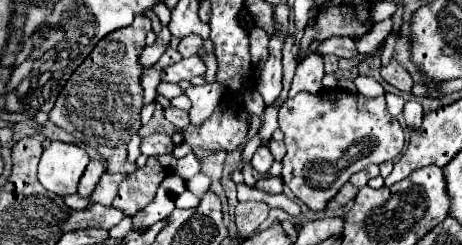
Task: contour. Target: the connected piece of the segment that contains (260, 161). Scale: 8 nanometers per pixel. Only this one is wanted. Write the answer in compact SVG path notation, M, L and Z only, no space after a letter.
M262 144L262 146L256 150L254 158L252 158L252 168L258 170L258 172L268 172L272 164L274 164L274 156L272 156L270 150Z

